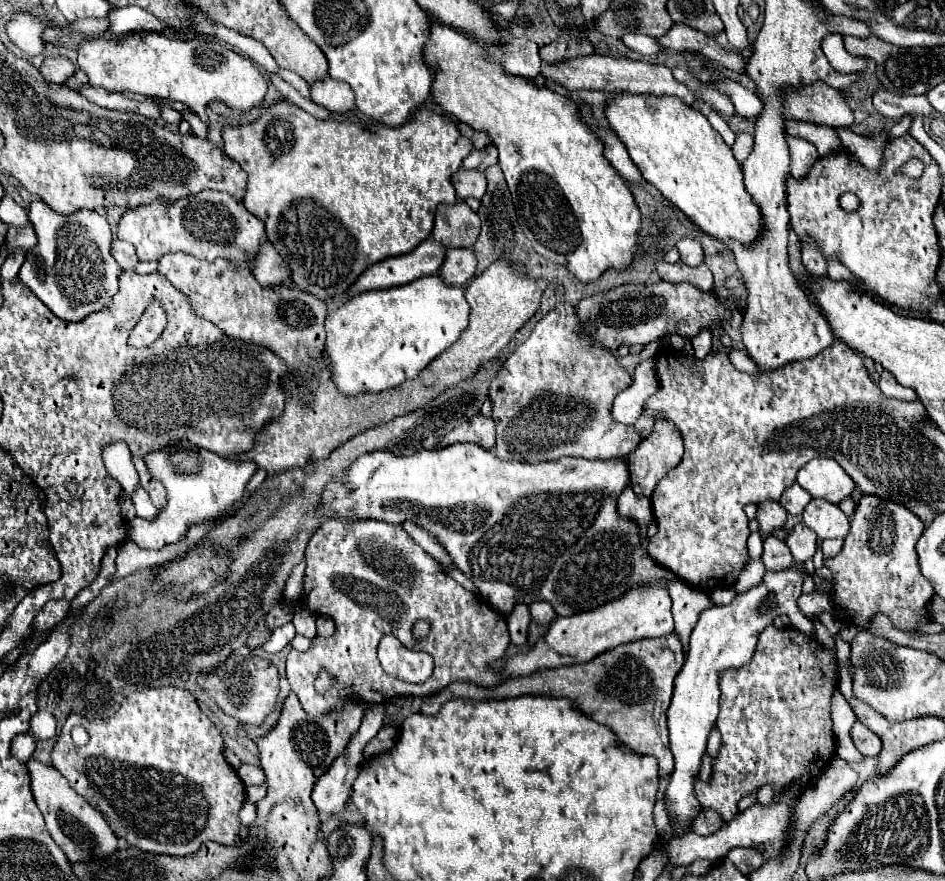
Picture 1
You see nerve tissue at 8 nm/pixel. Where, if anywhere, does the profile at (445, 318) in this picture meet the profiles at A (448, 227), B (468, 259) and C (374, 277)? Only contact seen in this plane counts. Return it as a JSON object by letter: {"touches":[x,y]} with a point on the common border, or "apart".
{"A":"apart","B":{"touches":[449,282]},"C":{"touches":[392,286]}}

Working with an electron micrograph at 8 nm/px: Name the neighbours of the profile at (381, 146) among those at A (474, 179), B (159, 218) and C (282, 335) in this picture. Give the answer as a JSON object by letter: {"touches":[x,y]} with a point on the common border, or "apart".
{"A":{"touches":[453,184]},"B":{"touches":[256,216]},"C":{"touches":[309,293]}}

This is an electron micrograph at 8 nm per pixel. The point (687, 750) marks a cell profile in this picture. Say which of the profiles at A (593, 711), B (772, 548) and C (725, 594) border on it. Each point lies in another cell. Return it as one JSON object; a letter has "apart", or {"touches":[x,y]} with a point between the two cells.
{"A":{"touches":[666,718]},"B":{"touches":[780,569]},"C":{"touches":[727,602]}}

